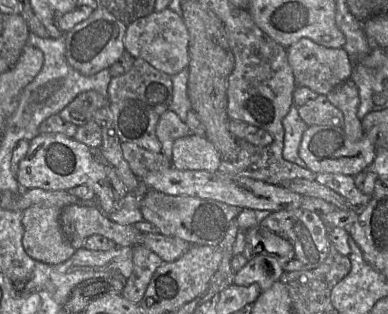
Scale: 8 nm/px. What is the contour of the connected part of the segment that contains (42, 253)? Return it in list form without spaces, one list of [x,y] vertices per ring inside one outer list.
[[[35,204],[23,211],[22,243],[31,258],[46,264],[61,264],[76,251],[61,229],[62,209]]]

